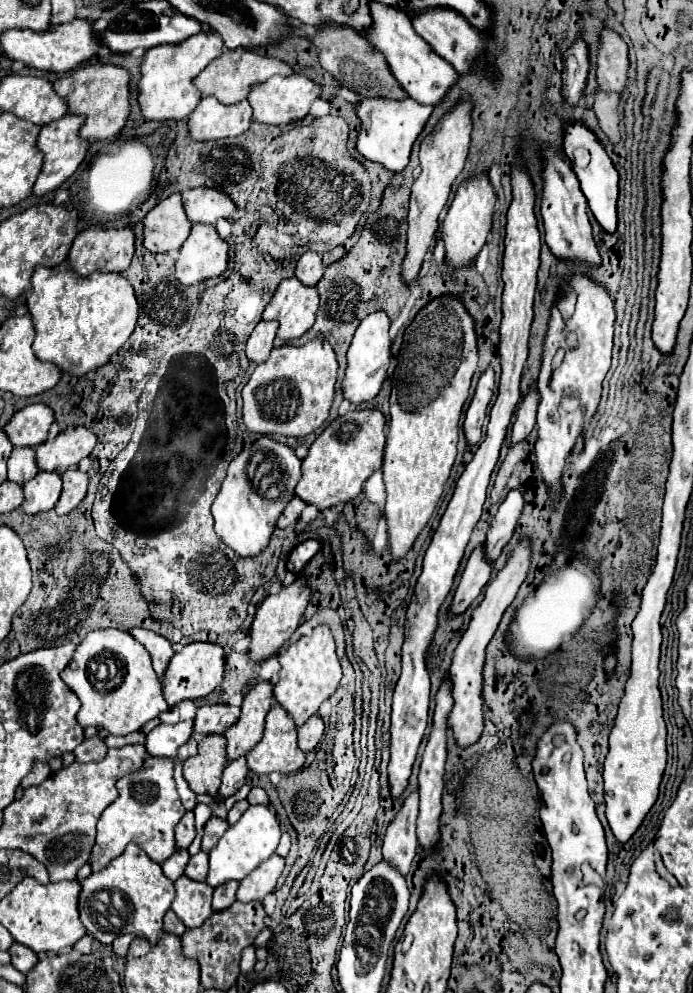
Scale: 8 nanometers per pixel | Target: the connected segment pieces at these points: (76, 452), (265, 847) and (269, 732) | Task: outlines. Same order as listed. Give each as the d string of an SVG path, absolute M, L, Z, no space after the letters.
M71 426L61 432L57 438L43 442L37 454L39 470L63 474L65 470L79 464L81 458L89 456L97 444L97 436L93 430L85 426Z
M249 806L247 812L241 816L241 820L221 836L217 846L209 852L209 872L205 882L211 888L221 886L229 880L243 880L251 870L255 870L263 860L267 860L281 838L281 826L277 816L269 810L269 806Z
M273 706L265 716L265 734L247 754L247 768L253 774L291 774L301 770L305 754L297 746L297 726L281 708Z

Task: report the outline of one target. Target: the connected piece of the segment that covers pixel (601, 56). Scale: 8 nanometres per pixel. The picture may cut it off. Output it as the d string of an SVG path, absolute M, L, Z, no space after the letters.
M601 28L597 50L597 84L605 92L621 92L627 86L627 44L611 28Z

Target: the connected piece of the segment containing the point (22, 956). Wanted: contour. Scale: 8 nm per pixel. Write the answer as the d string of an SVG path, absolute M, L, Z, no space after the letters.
M13 942L13 946L9 948L9 954L11 954L11 964L13 964L19 972L23 972L23 974L27 974L27 972L37 964L35 952L29 950L27 946L17 944L17 942Z

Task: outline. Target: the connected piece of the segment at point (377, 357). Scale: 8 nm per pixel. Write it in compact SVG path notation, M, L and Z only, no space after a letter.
M373 312L359 324L359 328L353 334L351 346L347 350L347 370L345 370L345 378L341 380L343 398L349 400L353 406L359 406L375 398L383 386L389 368L389 356L391 356L389 318L385 312Z

